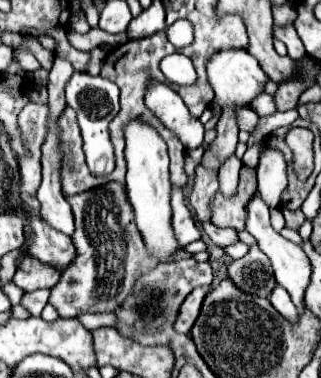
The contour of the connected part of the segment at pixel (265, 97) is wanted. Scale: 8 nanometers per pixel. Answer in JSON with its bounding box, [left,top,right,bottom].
[252,92,276,117]

